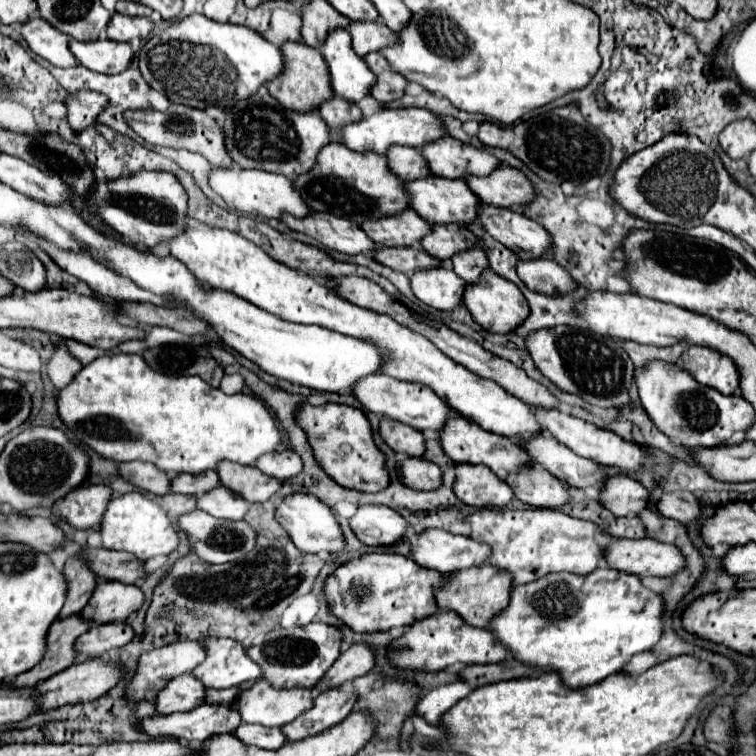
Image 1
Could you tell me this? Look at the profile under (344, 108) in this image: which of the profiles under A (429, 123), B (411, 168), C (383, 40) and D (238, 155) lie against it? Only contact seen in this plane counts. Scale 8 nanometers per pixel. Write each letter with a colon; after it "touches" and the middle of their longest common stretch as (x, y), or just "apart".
A: touches (347, 125)
B: apart
C: apart
D: touches (326, 124)

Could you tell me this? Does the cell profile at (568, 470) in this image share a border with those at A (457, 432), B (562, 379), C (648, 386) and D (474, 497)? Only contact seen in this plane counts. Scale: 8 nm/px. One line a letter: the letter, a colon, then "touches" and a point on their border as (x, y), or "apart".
A: touches (523, 450)
B: apart
C: apart
D: apart

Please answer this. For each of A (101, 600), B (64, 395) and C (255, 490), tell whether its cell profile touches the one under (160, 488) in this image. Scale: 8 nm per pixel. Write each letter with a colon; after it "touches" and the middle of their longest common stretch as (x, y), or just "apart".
A: apart
B: touches (147, 462)
C: apart

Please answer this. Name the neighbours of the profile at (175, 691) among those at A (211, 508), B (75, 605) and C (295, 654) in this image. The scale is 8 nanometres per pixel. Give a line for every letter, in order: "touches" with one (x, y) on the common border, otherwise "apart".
A: apart
B: apart
C: apart

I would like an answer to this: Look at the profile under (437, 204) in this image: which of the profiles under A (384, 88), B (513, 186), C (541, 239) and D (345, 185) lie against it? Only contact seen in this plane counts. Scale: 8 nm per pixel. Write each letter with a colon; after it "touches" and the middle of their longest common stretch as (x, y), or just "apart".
A: apart
B: touches (472, 190)
C: touches (478, 211)
D: touches (409, 195)

